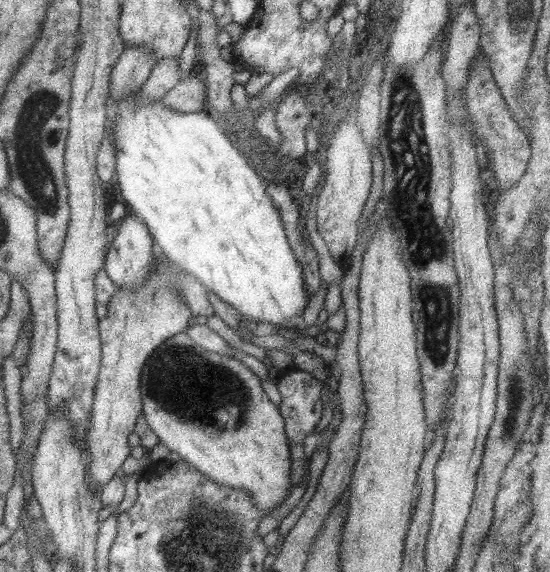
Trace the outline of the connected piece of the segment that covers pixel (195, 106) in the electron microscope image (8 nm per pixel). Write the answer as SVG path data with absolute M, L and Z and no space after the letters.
M197 69L184 80L176 83L176 86L166 93L162 102L168 106L169 110L178 113L204 111L208 104L205 98L207 96L206 87L203 74Z

